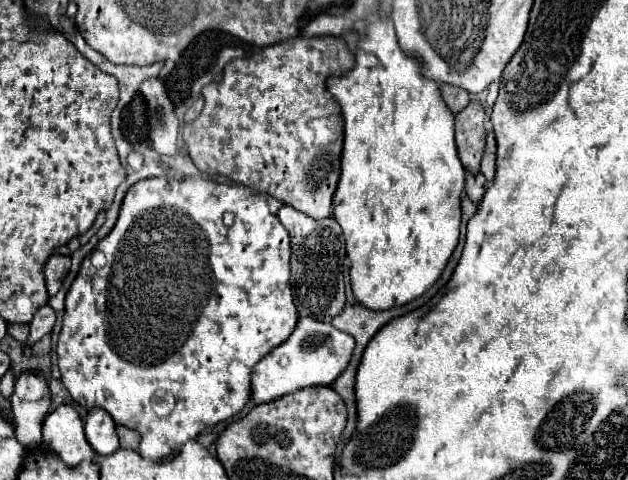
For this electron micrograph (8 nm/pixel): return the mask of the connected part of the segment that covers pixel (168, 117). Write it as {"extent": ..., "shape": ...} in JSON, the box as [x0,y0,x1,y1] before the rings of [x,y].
{"extent":[140,78,186,154],"shape":[[[150,78],[140,86],[140,92],[148,106],[148,124],[150,124],[150,140],[152,148],[158,154],[186,154],[178,148],[178,118],[174,114],[174,104],[170,102],[162,82],[158,78]]]}

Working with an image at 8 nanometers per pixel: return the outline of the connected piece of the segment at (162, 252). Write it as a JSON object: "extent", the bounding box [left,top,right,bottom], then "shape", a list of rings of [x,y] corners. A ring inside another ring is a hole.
{"extent":[58,178,298,460],"shape":[[[146,178],[140,180],[136,186],[132,186],[122,202],[120,216],[112,232],[100,240],[98,250],[106,254],[106,266],[94,268],[90,264],[90,258],[84,258],[84,264],[80,266],[80,272],[76,280],[72,282],[68,294],[66,294],[66,314],[64,314],[64,326],[58,338],[58,366],[62,374],[62,382],[72,394],[72,398],[84,406],[90,408],[104,408],[116,424],[128,426],[136,430],[142,438],[140,442],[140,454],[150,460],[162,460],[174,454],[184,442],[198,438],[198,434],[208,428],[216,426],[222,420],[232,418],[238,414],[246,402],[250,400],[250,370],[258,360],[262,360],[272,348],[282,344],[294,330],[298,322],[296,306],[292,302],[292,290],[290,290],[290,236],[282,228],[278,216],[274,216],[268,210],[268,204],[258,194],[254,194],[246,186],[238,184],[216,184],[206,178]],[[224,212],[234,214],[234,224],[224,226],[222,216]],[[194,284],[210,284],[208,290],[194,294]]]}

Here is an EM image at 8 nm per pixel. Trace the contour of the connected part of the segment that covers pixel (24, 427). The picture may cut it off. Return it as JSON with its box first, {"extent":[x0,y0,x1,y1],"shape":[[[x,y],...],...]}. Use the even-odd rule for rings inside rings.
{"extent":[10,372,50,448],"shape":[[[22,372],[16,380],[16,390],[10,398],[12,402],[12,414],[14,414],[14,422],[16,422],[16,438],[22,446],[26,448],[34,448],[34,444],[42,444],[42,422],[50,410],[50,388],[48,382],[44,378],[44,374],[38,372]]]}

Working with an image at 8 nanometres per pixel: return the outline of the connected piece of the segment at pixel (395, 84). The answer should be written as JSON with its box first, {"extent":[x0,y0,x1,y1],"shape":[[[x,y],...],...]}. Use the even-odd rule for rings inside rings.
{"extent":[328,16,466,310],"shape":[[[380,16],[380,20],[370,22],[368,24],[368,32],[364,36],[366,40],[360,42],[360,48],[356,52],[356,58],[360,60],[356,64],[356,68],[344,76],[344,78],[332,78],[328,82],[328,90],[332,92],[332,96],[340,102],[342,106],[342,116],[344,116],[344,150],[342,150],[342,176],[338,182],[338,190],[334,194],[334,212],[332,216],[336,218],[336,222],[342,226],[344,232],[344,240],[346,240],[346,254],[352,262],[350,266],[350,284],[352,284],[352,292],[354,298],[360,302],[360,306],[368,308],[368,310],[390,310],[394,306],[402,306],[418,296],[422,296],[444,272],[446,262],[450,260],[454,248],[458,246],[458,238],[460,238],[460,218],[462,218],[462,206],[460,206],[460,198],[462,198],[462,190],[464,190],[464,180],[466,180],[466,172],[464,166],[458,158],[456,152],[456,144],[454,144],[454,114],[448,110],[448,106],[444,106],[438,84],[432,80],[424,80],[420,74],[420,64],[412,58],[408,58],[400,46],[396,44],[396,34],[394,34],[394,26],[388,18]],[[362,54],[366,54],[368,58],[362,60]]]}

